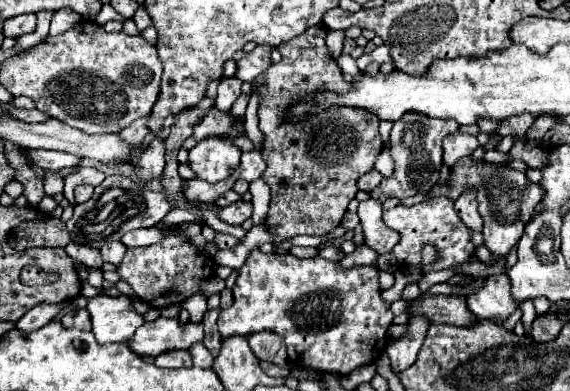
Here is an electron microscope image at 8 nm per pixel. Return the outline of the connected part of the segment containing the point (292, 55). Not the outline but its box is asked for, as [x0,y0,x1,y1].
[252,24,384,240]

